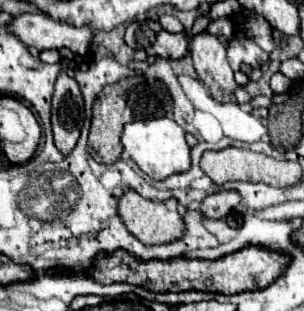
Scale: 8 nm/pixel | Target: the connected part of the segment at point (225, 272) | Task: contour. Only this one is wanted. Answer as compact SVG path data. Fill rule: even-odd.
M249 247L241 249L237 253L225 255L217 261L205 261L205 259L185 259L177 257L171 261L147 261L137 263L129 253L113 253L109 257L101 257L97 265L93 267L93 277L101 283L131 283L141 285L153 293L163 291L211 291L211 293L223 293L223 295L235 295L243 291L257 291L265 289L269 283L273 283L285 269L287 257L261 249L261 247Z

